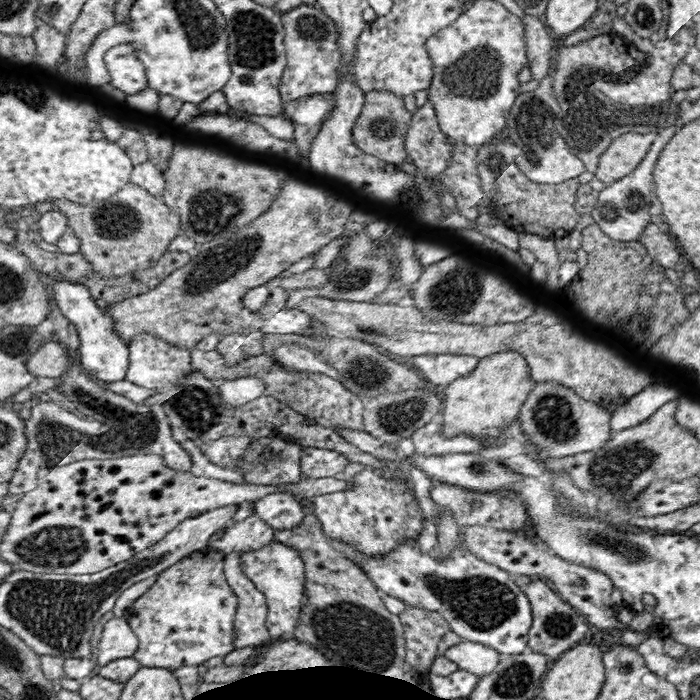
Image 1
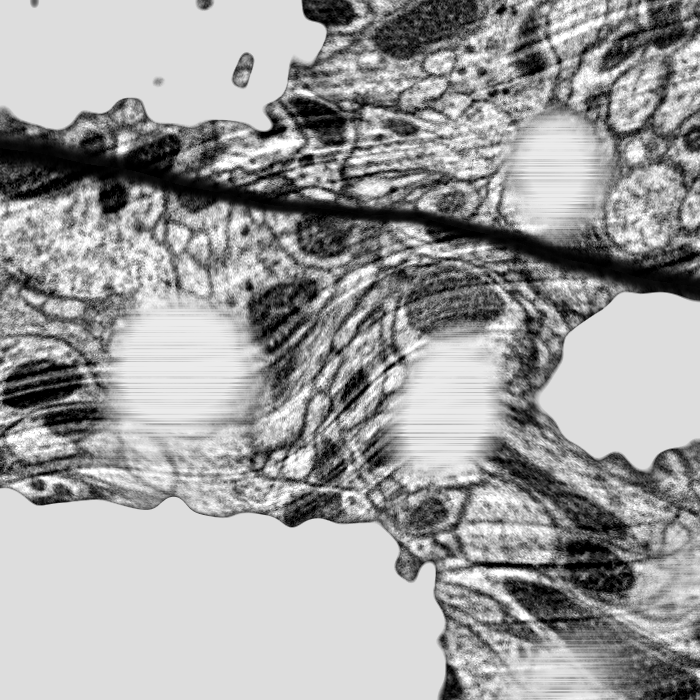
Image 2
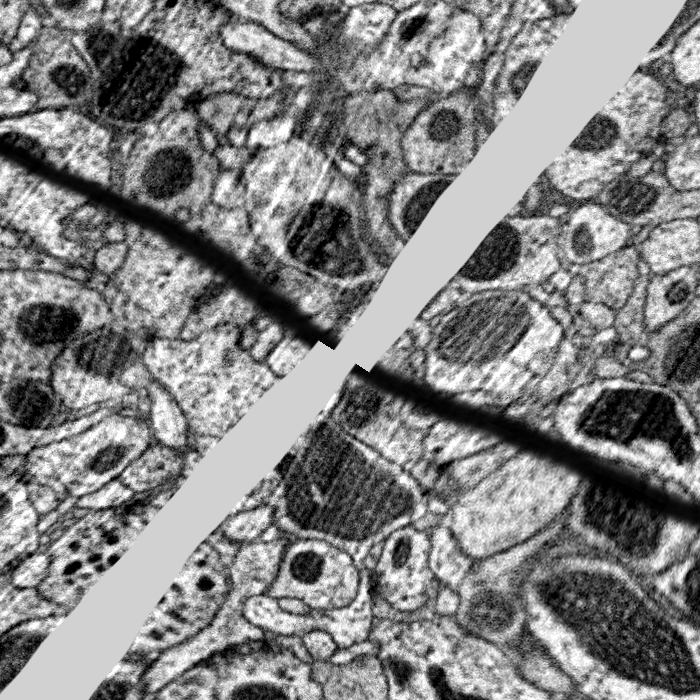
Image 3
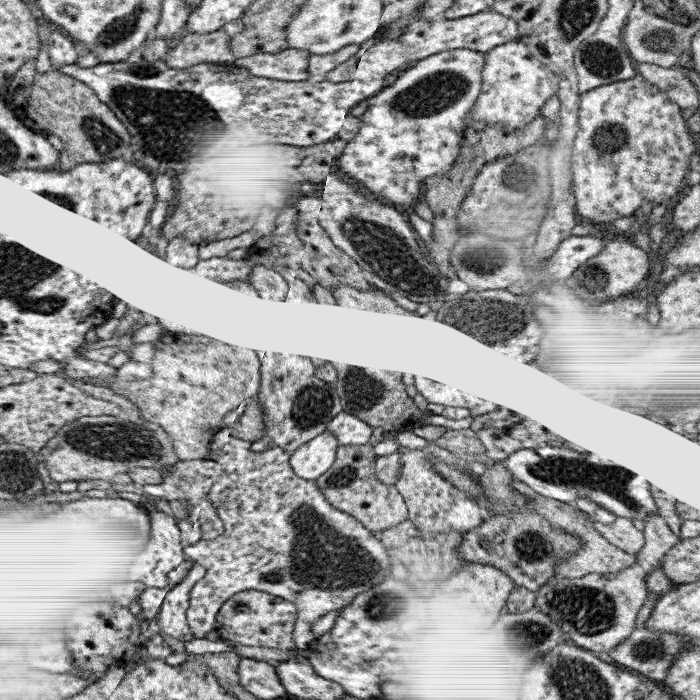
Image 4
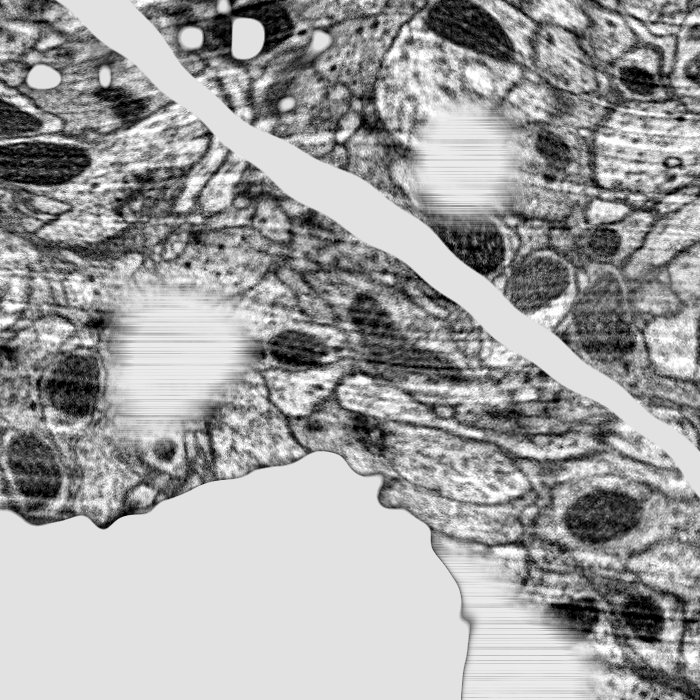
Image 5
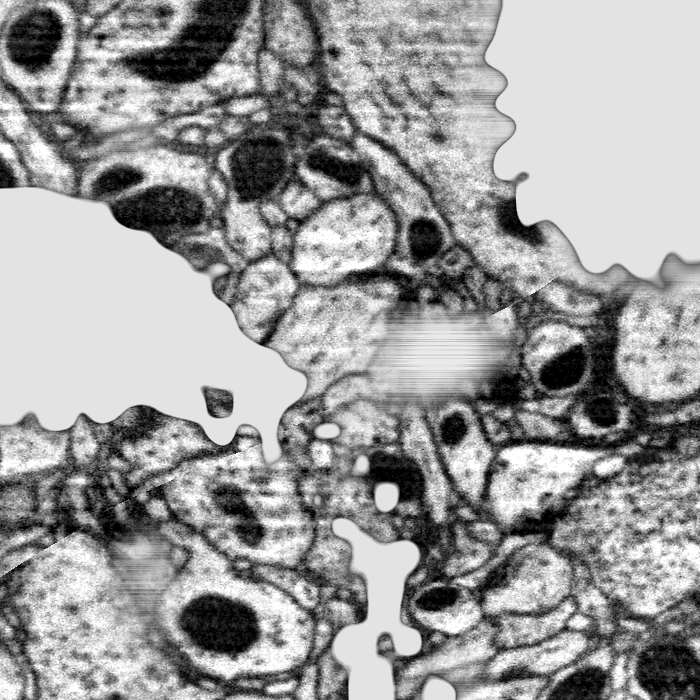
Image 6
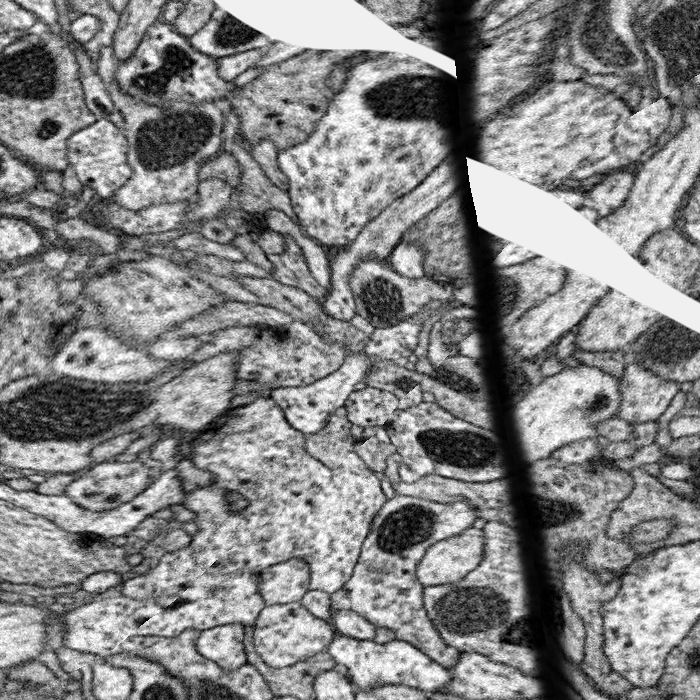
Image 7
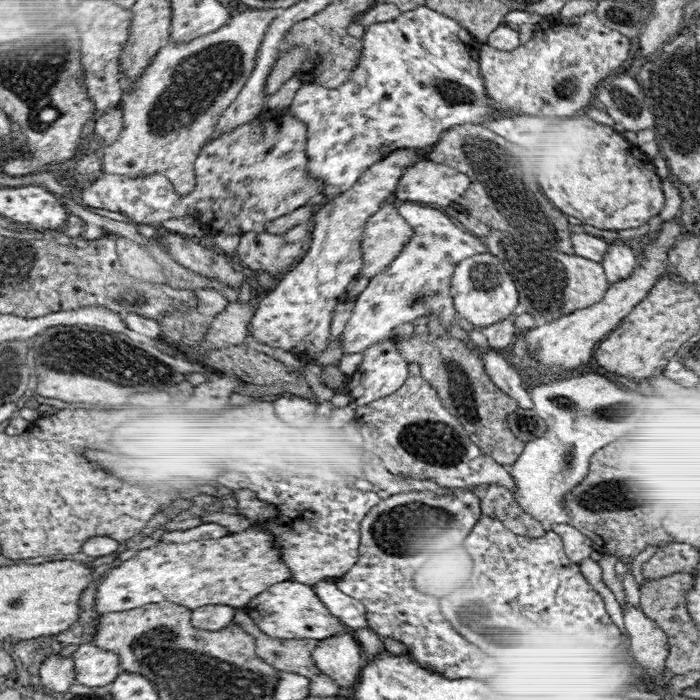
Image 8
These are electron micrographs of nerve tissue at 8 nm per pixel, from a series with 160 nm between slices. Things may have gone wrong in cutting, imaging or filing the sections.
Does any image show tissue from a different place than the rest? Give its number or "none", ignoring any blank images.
6

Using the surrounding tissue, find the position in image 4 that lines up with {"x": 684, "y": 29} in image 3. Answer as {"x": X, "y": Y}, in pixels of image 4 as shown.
{"x": 687, "y": 28}

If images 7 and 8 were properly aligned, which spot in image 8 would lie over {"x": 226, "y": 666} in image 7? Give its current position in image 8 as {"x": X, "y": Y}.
{"x": 210, "y": 641}

